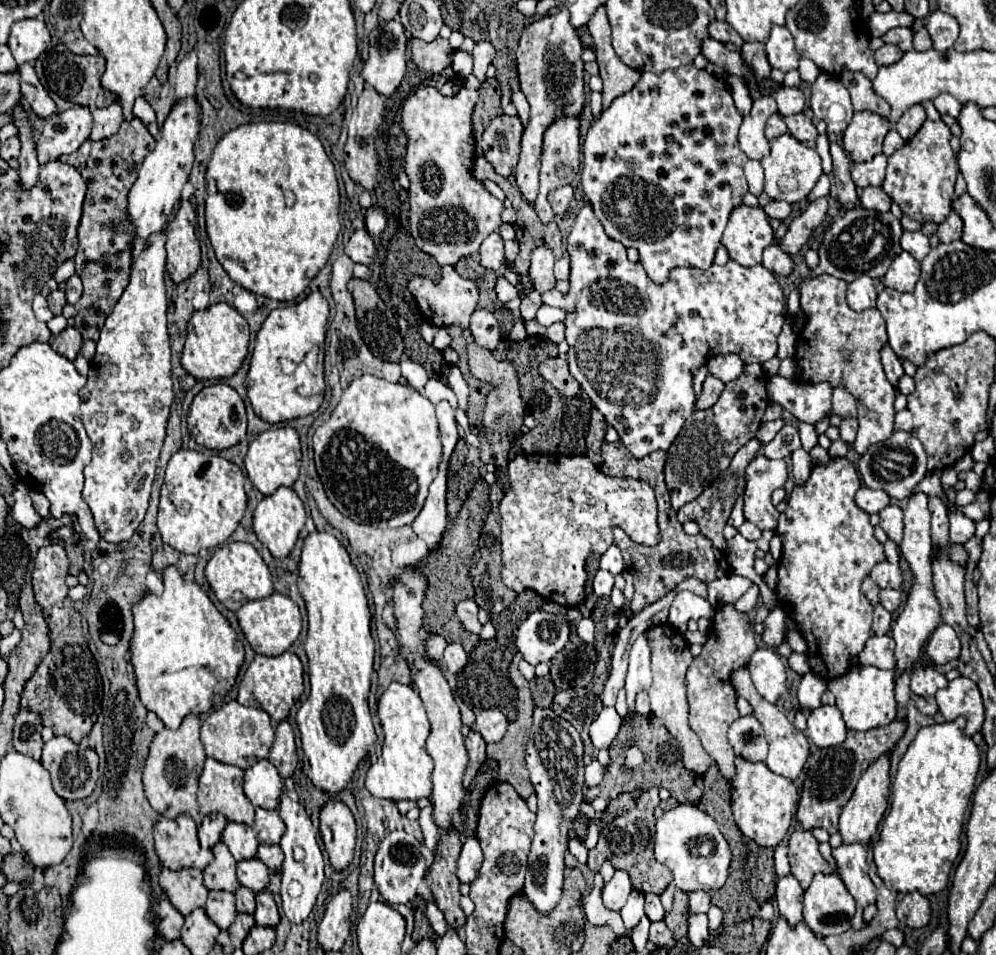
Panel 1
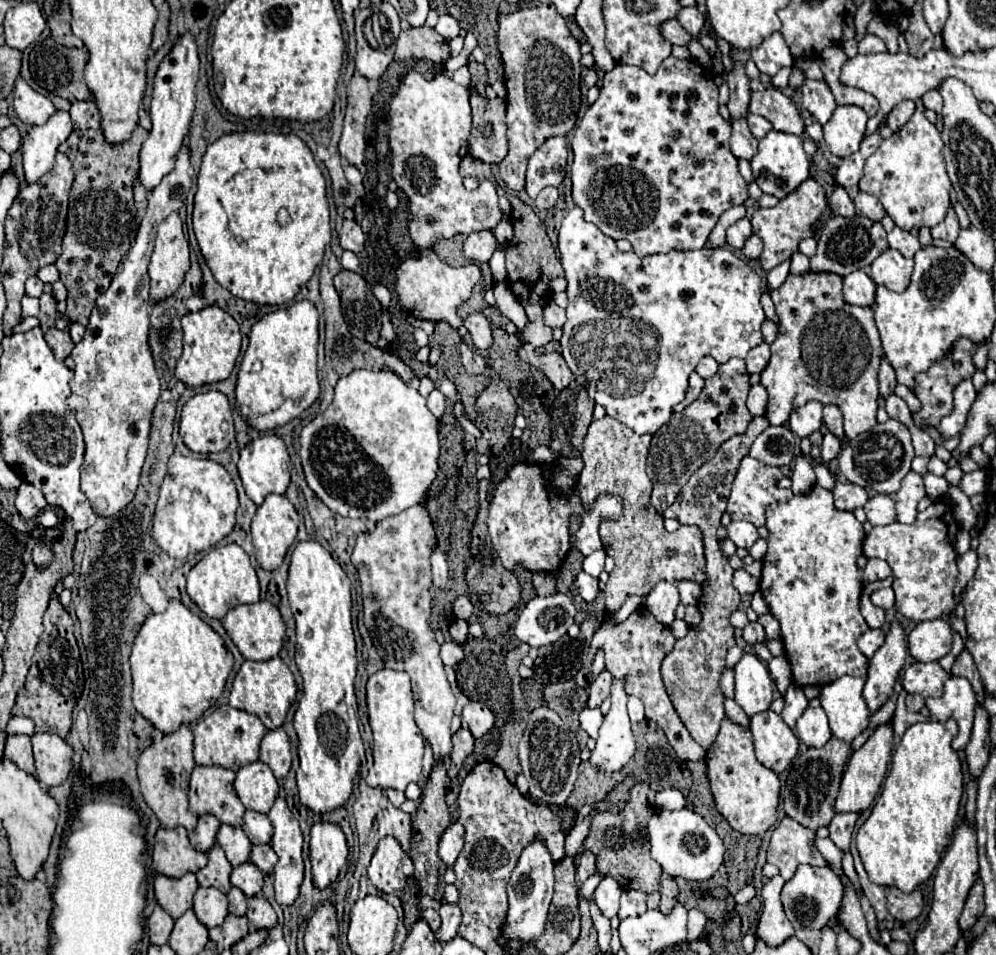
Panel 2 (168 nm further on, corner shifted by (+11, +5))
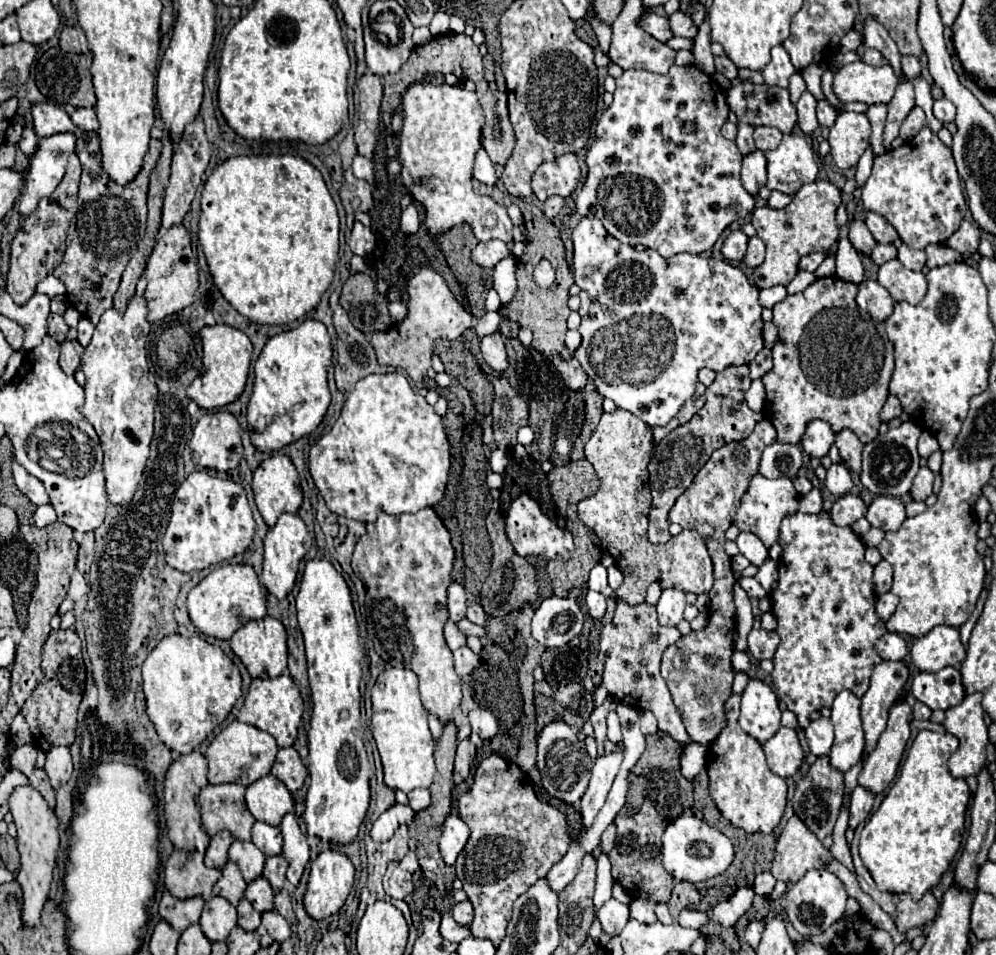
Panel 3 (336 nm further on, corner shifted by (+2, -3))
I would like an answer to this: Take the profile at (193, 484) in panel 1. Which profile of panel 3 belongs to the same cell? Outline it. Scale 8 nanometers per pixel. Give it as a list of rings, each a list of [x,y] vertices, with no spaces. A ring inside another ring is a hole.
[[[194,472],[178,488],[162,546],[166,552],[166,562],[172,568],[188,574],[242,554],[250,546],[252,538],[254,518],[244,488],[234,480],[216,478],[208,472]]]

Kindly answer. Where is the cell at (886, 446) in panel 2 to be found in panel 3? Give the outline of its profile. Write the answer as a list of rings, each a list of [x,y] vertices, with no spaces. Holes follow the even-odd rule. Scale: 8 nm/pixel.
[[[910,420],[910,422],[902,422],[898,428],[888,430],[882,436],[876,436],[872,442],[864,446],[860,480],[872,494],[902,498],[910,492],[912,480],[918,472],[918,462],[920,462],[920,456],[916,450],[918,436],[920,436],[920,428]]]

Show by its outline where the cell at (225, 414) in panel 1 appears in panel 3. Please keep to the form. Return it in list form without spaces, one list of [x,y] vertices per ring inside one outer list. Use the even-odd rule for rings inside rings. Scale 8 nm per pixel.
[[[228,412],[204,414],[190,440],[192,460],[216,472],[228,472],[242,460],[242,438],[240,424]]]

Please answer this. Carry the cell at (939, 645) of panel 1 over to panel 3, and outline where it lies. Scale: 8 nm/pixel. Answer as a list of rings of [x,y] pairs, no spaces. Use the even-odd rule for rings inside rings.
[[[936,626],[932,628],[926,636],[918,638],[910,650],[912,662],[922,670],[922,672],[938,672],[944,666],[958,666],[966,658],[966,648],[960,642],[960,634],[952,626]]]

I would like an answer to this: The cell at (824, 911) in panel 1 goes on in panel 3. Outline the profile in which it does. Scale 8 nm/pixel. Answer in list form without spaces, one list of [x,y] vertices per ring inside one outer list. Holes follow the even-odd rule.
[[[810,870],[802,880],[788,886],[784,900],[786,900],[786,912],[790,922],[802,936],[806,936],[806,934],[820,934],[826,928],[830,928],[844,914],[848,894],[844,884],[832,872]]]

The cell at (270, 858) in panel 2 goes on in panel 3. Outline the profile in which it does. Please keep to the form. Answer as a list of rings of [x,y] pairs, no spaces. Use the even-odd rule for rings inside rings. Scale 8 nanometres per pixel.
[[[270,856],[266,858],[266,866],[264,866],[264,878],[270,882],[270,886],[274,888],[274,892],[280,892],[286,880],[286,868],[288,862],[282,856]]]

